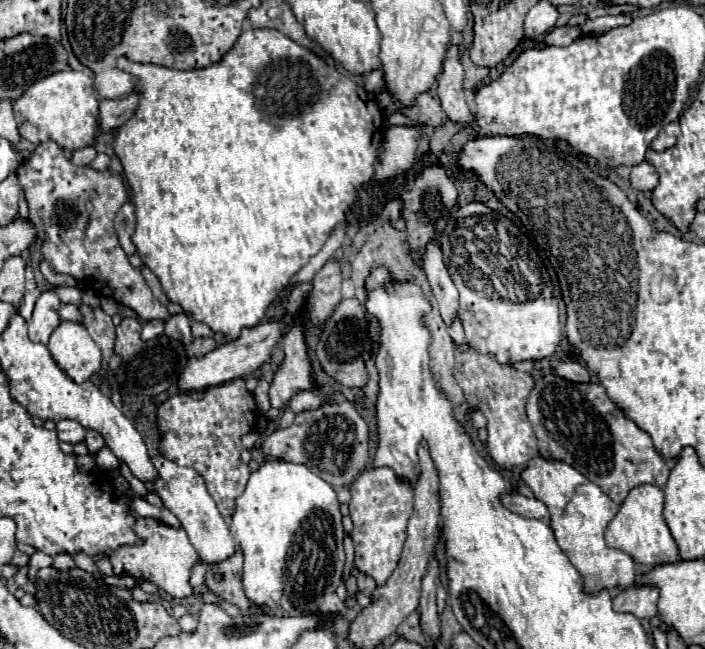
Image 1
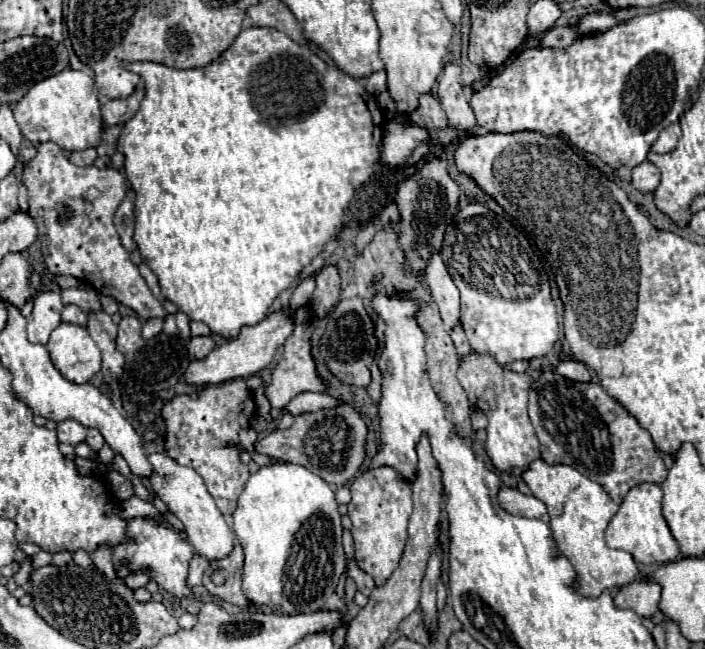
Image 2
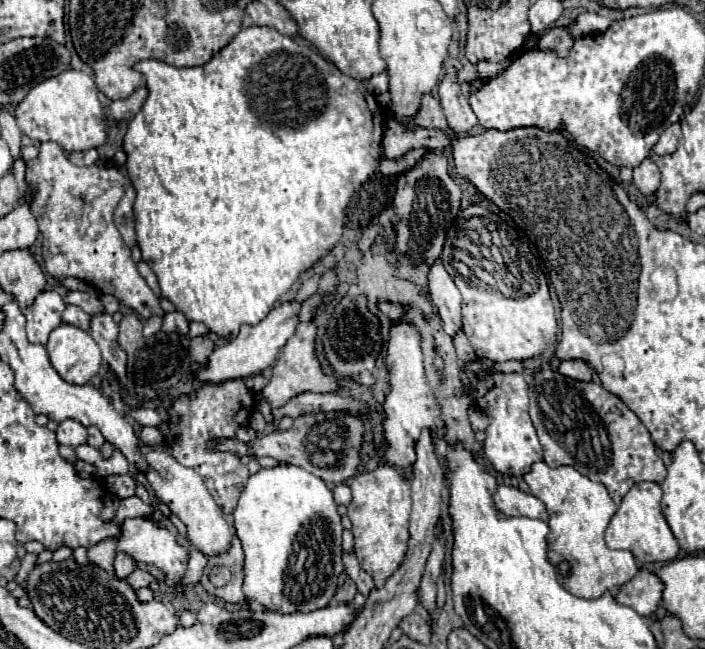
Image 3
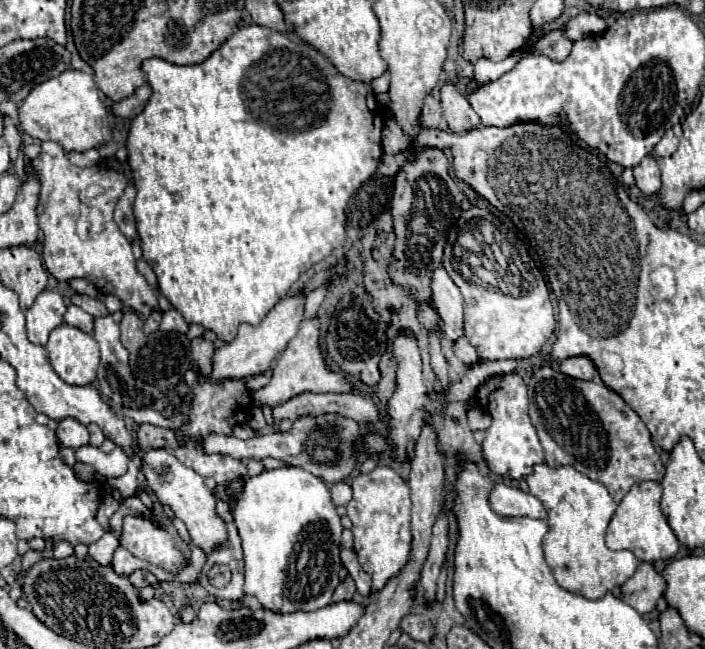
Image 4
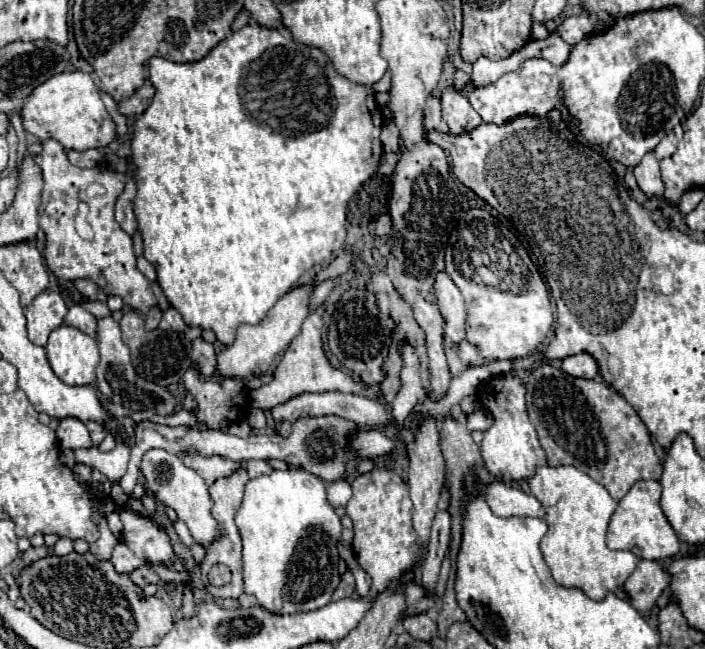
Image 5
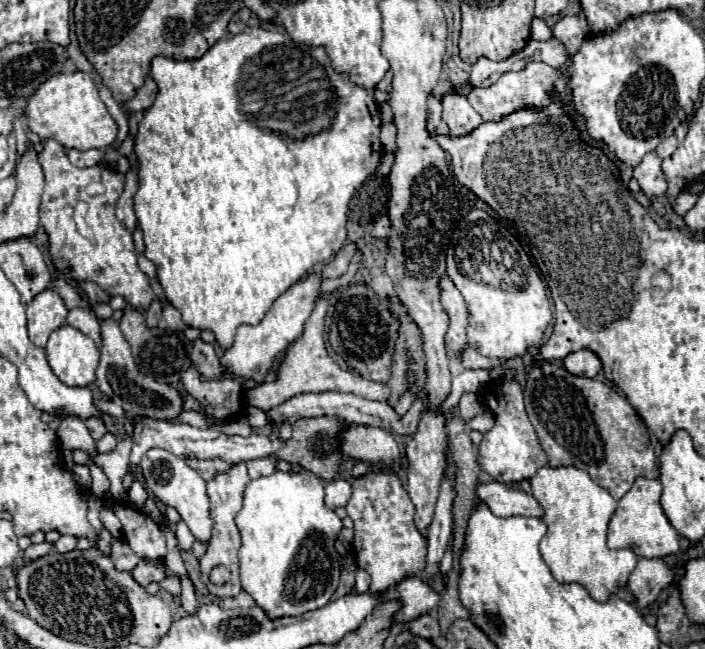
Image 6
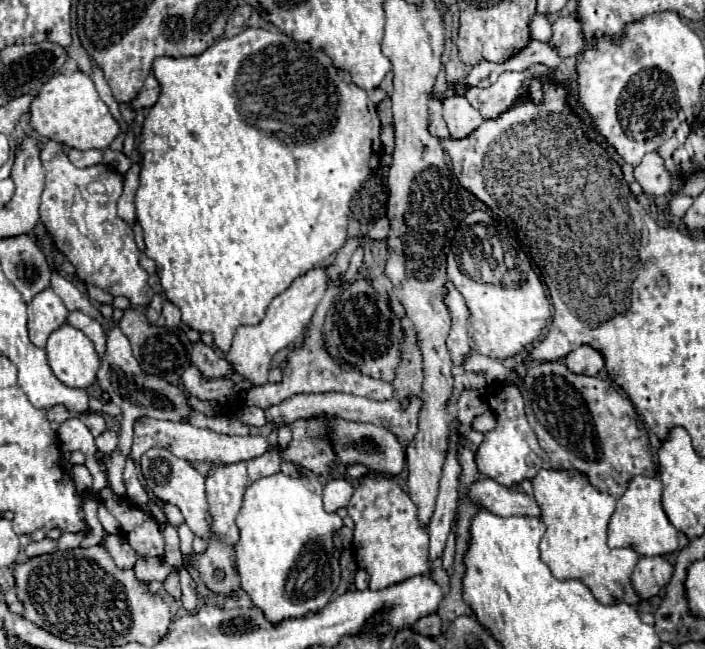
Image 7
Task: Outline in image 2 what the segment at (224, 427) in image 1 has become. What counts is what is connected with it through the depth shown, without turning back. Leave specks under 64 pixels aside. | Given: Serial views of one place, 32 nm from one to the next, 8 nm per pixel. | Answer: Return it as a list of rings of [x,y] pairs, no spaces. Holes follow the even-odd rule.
[[[242,378],[216,386],[204,386],[198,398],[176,396],[164,408],[166,422],[166,452],[182,466],[194,468],[206,482],[208,492],[216,500],[216,506],[224,516],[234,514],[236,500],[248,482],[248,466],[240,462],[238,430],[250,428],[250,418],[256,412],[254,394],[246,388]]]

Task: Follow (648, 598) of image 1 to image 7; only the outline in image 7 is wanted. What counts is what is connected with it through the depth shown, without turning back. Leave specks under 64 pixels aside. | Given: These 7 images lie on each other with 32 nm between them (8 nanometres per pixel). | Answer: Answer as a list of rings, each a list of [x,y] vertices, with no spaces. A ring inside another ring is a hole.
[[[642,556],[632,574],[632,584],[642,600],[648,600],[660,592],[672,578],[672,564],[664,556]]]

